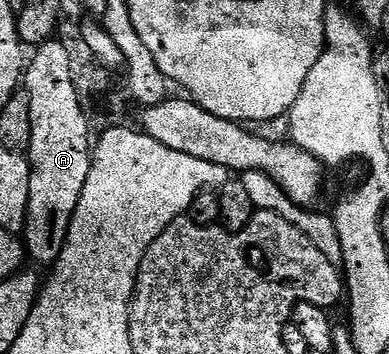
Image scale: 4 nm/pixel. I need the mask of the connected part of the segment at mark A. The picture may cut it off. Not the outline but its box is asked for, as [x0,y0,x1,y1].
[21,39,93,266]

